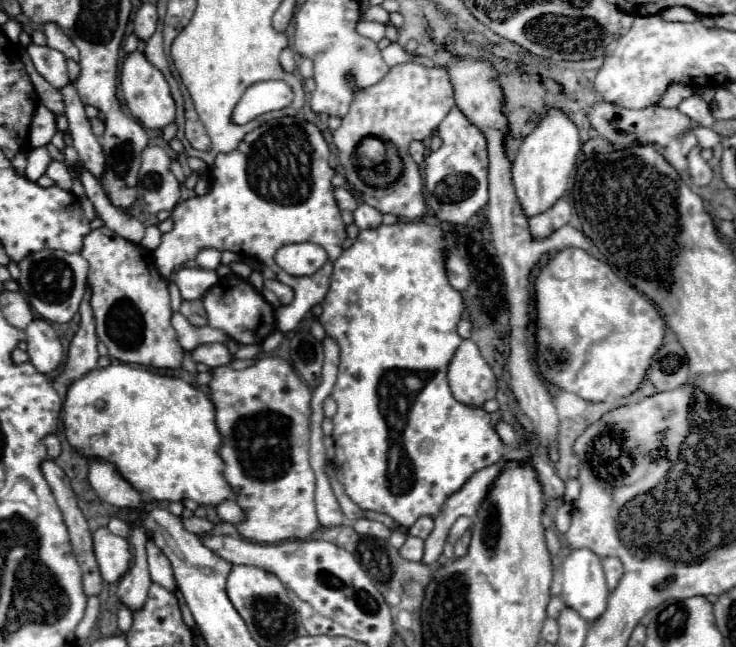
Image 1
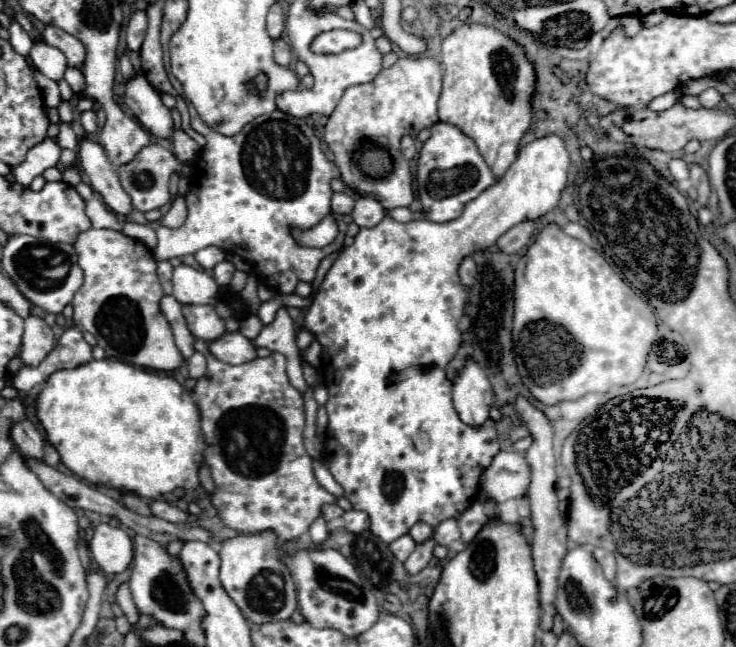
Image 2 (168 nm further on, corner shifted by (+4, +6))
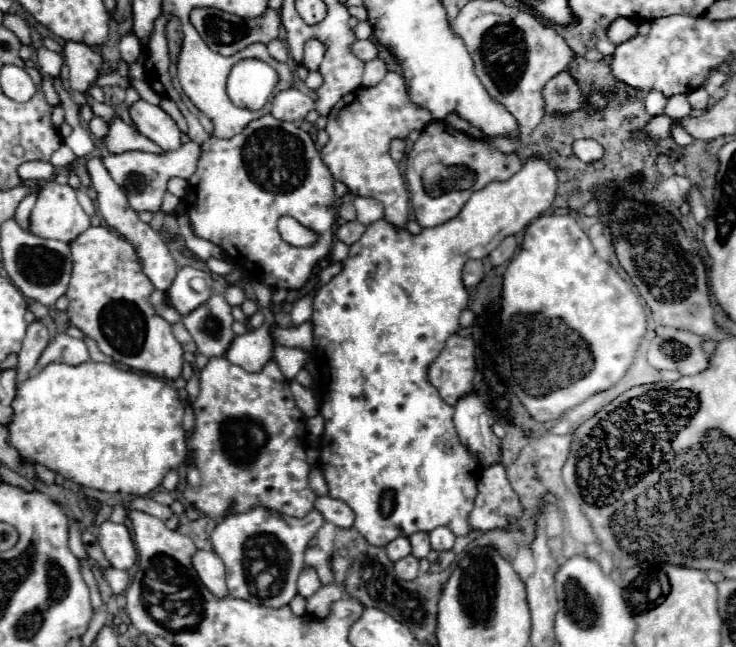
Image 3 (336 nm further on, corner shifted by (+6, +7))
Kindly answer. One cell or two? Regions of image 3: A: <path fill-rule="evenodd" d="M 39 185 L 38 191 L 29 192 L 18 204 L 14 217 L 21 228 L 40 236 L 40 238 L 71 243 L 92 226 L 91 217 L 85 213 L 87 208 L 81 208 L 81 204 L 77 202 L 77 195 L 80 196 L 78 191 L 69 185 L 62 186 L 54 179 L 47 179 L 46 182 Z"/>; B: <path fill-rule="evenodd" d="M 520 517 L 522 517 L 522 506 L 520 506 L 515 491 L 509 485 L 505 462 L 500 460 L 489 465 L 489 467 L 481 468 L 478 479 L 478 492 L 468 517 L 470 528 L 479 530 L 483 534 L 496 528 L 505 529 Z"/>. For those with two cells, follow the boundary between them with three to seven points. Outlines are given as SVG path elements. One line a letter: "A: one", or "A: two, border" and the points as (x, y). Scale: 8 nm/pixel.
A: two, border (38, 191), (27, 218), (28, 229)
B: one

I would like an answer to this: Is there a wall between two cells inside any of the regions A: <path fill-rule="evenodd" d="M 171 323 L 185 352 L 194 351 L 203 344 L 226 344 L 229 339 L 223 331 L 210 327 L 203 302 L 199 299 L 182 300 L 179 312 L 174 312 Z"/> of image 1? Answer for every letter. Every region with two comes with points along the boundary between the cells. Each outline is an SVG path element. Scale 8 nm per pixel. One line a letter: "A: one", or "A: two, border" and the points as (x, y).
A: two, border (179, 312), (192, 324), (197, 326), (208, 324)

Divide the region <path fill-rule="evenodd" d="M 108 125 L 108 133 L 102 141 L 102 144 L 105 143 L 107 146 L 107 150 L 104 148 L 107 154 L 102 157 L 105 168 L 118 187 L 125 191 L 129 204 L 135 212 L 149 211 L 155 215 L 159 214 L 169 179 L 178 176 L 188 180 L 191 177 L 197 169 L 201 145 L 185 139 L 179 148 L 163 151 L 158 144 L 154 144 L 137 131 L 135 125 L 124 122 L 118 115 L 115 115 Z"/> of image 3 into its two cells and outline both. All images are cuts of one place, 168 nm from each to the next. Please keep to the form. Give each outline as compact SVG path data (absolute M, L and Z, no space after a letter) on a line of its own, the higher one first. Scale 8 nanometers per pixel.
M115 115L108 122L109 130L105 135L102 144L105 143L107 154L123 154L130 151L141 151L150 153L163 153L163 149L154 144L137 131L135 125L124 122L118 115Z
M185 139L179 148L163 153L130 151L123 154L105 154L102 159L113 181L125 191L131 208L137 213L149 211L157 215L167 191L169 179L178 176L188 180L197 169L200 154L201 145Z

